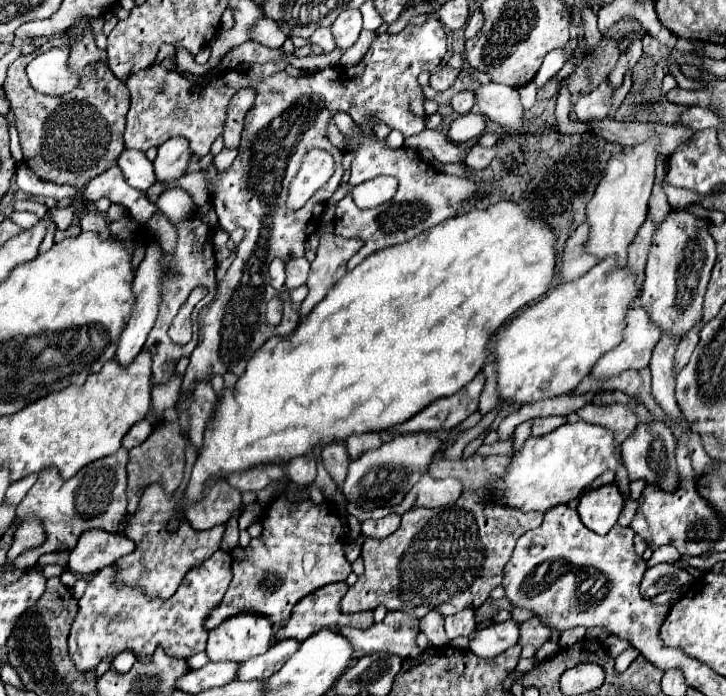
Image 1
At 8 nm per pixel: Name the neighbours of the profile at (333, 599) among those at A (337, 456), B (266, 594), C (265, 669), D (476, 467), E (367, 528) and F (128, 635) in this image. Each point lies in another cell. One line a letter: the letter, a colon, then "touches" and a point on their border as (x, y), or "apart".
A: apart
B: touches (310, 593)
C: touches (289, 637)
D: touches (350, 612)
E: apart
F: apart

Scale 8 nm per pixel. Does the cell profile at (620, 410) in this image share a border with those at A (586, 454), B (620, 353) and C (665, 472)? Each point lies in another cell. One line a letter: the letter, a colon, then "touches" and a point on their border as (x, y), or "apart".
A: touches (602, 427)
B: apart
C: touches (630, 434)

